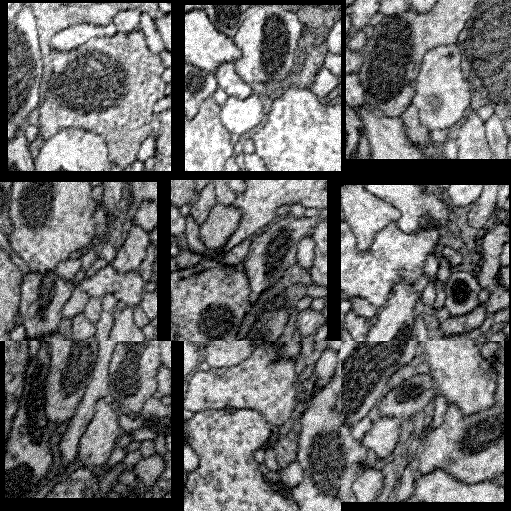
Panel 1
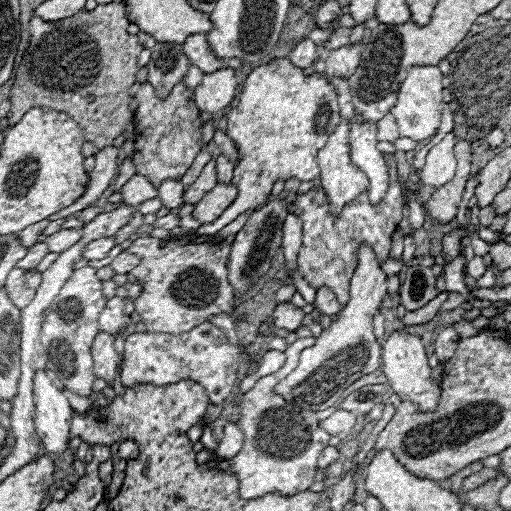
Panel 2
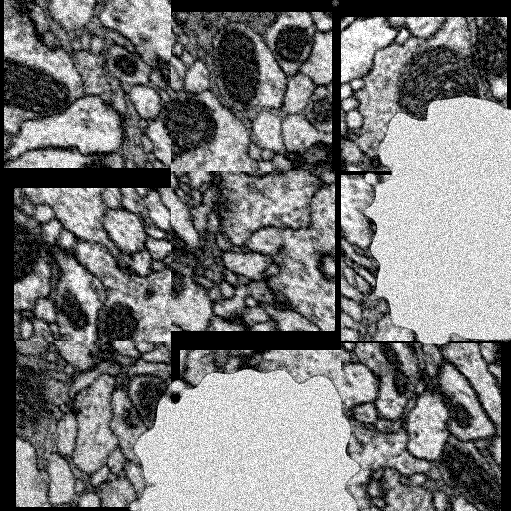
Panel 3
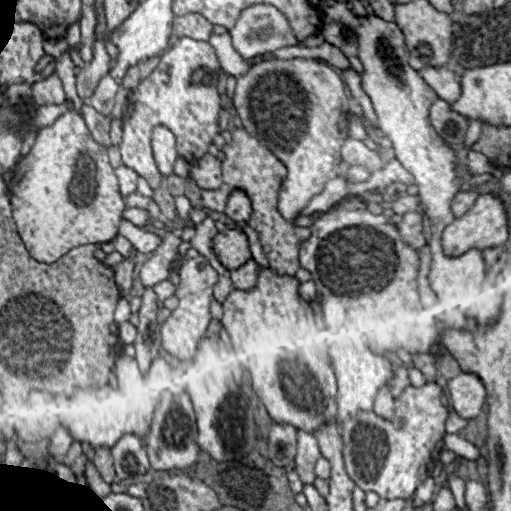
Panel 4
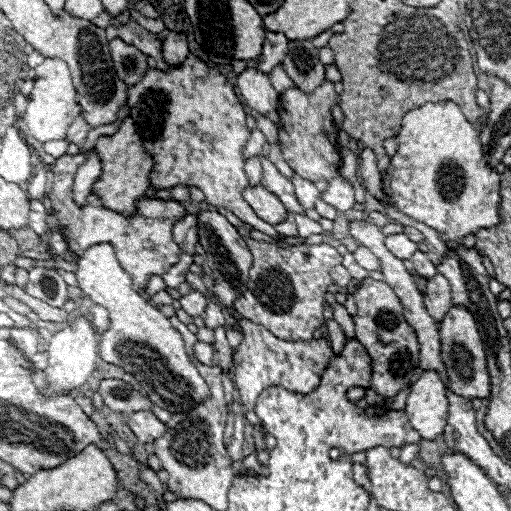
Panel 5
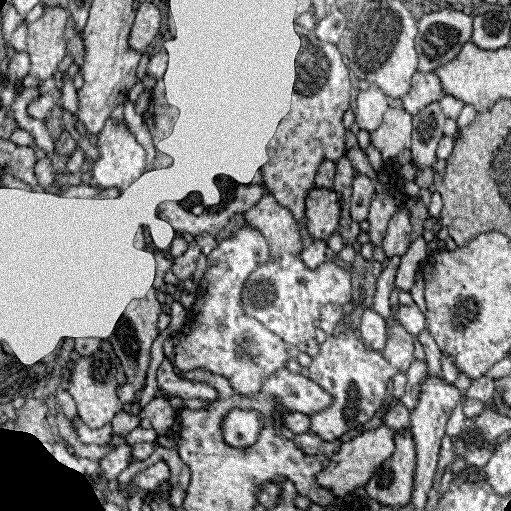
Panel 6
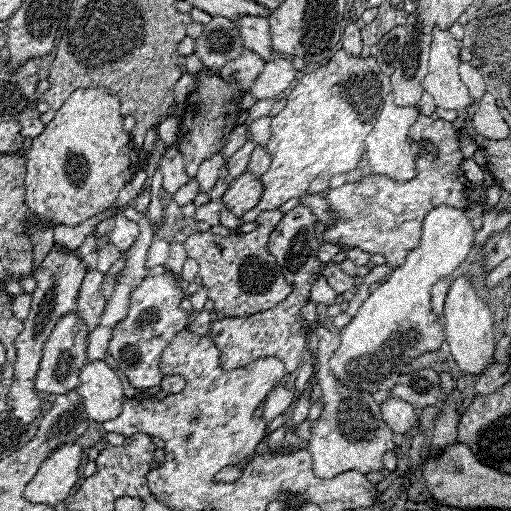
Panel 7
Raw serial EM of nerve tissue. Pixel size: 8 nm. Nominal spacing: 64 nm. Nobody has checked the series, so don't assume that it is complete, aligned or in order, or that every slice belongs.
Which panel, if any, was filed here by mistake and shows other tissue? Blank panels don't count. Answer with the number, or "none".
none

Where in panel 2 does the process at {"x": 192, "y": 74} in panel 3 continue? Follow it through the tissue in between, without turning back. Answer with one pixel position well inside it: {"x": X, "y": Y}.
{"x": 304, "y": 52}

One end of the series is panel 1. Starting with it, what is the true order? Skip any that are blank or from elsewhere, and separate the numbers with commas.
1, 2, 5, 7, 3, 6, 4

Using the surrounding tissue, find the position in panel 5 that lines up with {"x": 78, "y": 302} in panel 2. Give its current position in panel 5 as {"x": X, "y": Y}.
{"x": 376, "y": 313}

